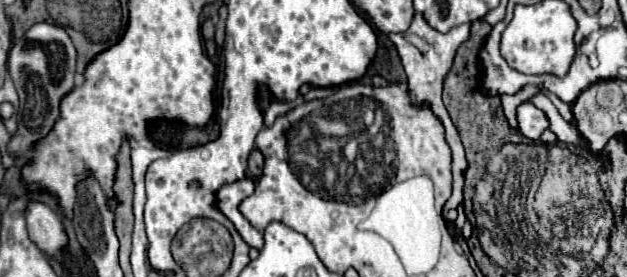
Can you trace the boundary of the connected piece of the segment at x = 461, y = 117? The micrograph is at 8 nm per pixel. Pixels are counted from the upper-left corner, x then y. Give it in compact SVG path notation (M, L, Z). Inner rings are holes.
M476 20L472 24L472 32L466 44L462 44L462 48L458 50L456 58L454 58L454 68L448 74L446 82L444 82L444 104L460 132L462 144L466 148L466 158L468 158L468 172L466 172L466 188L464 188L464 212L468 216L468 220L474 224L474 214L472 214L472 194L474 194L474 180L480 180L484 166L488 162L488 158L492 154L496 154L506 142L508 136L512 136L512 128L502 112L502 104L498 96L484 96L480 92L480 84L478 84L478 50L486 38L486 34L490 32L490 24L488 22L480 22Z

